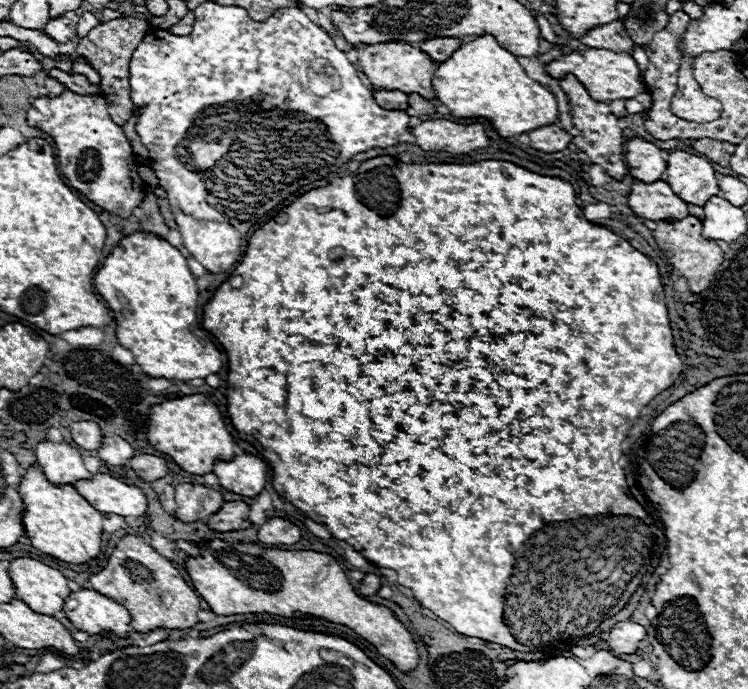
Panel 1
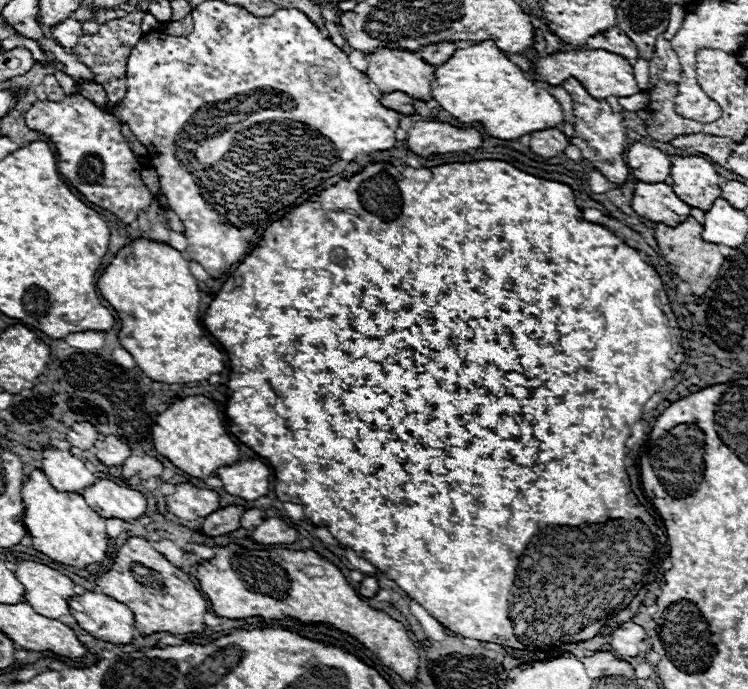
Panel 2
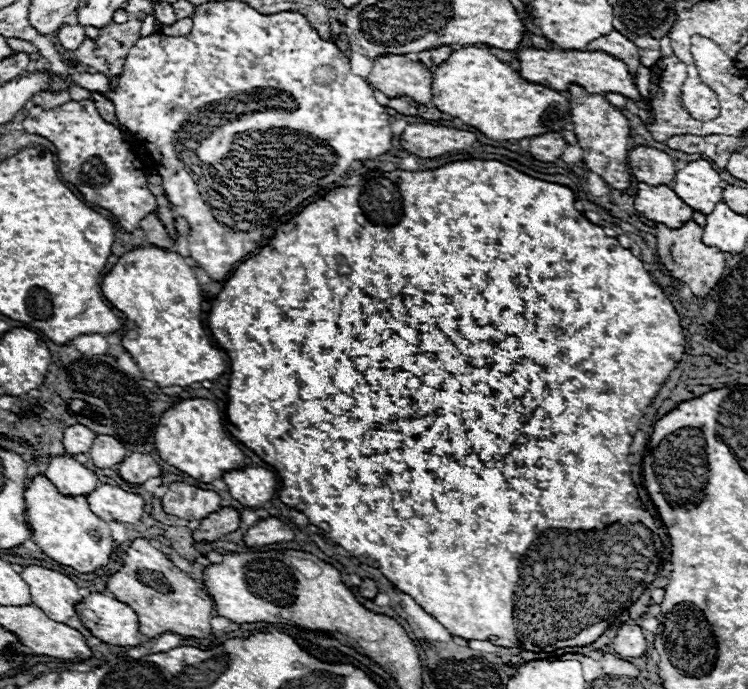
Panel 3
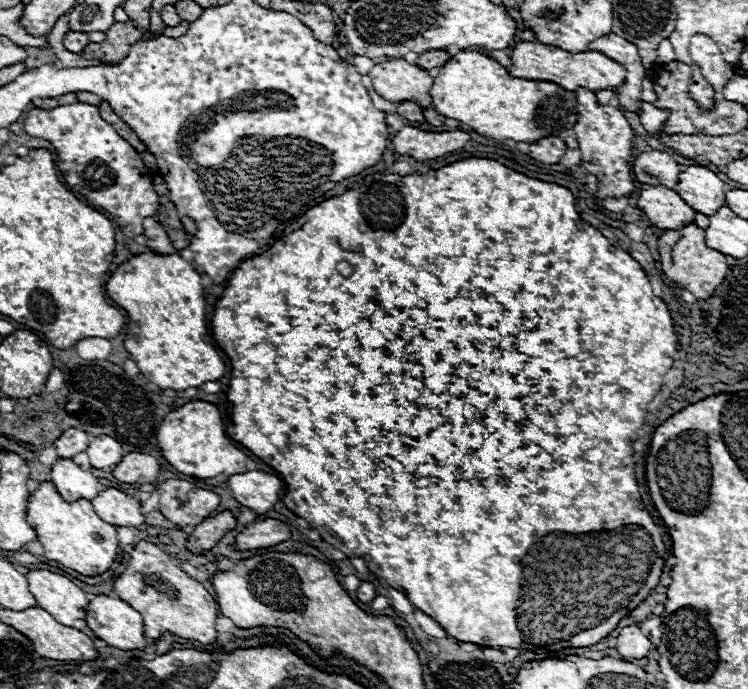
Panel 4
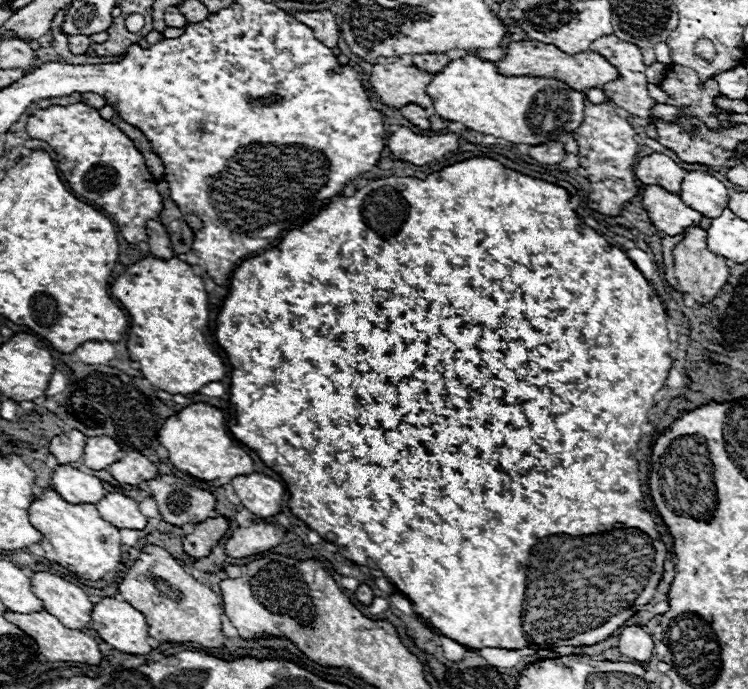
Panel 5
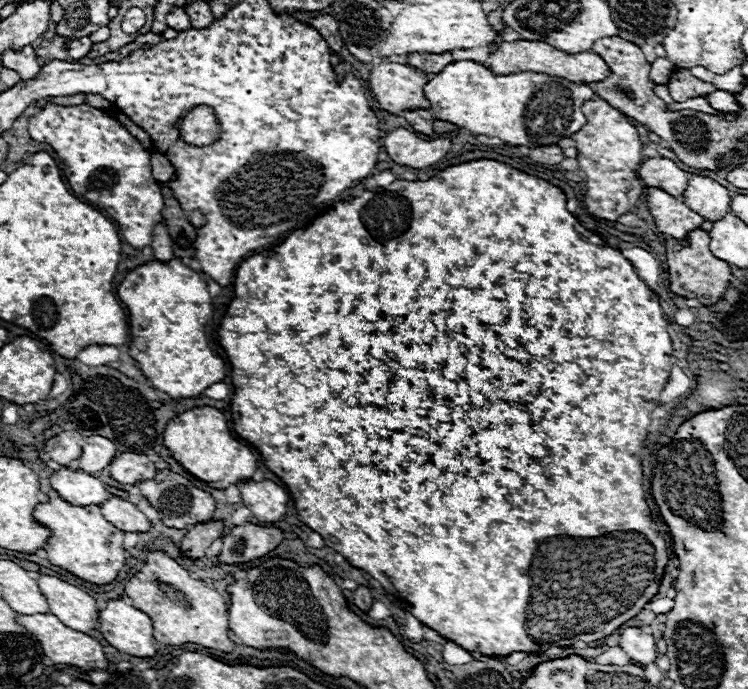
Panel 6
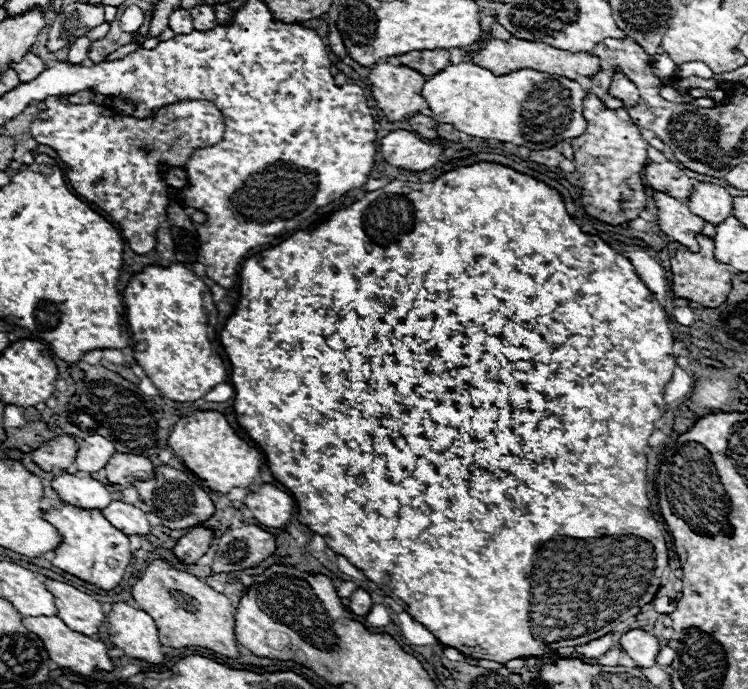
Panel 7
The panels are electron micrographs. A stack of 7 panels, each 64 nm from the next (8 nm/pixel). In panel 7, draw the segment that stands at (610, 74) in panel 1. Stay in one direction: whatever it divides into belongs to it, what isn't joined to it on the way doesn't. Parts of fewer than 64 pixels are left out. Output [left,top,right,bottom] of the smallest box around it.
[472,38,600,78]

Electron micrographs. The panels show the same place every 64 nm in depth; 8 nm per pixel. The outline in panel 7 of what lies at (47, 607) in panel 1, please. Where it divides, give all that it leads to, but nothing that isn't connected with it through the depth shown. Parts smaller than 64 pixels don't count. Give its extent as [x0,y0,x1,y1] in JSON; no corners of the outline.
[46,578,106,636]

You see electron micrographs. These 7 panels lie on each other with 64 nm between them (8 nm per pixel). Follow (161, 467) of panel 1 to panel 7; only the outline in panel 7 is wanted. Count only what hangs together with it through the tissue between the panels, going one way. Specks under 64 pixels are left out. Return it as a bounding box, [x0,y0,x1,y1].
[104,452,154,484]

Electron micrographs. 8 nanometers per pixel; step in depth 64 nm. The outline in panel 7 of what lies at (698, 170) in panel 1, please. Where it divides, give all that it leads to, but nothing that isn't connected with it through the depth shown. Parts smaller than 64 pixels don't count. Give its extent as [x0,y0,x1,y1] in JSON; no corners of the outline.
[688,182,732,224]

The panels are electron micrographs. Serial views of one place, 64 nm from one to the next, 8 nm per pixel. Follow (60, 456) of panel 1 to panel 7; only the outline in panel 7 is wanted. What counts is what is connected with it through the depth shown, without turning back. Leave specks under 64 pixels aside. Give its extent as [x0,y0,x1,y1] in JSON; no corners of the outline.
[52,474,112,510]

